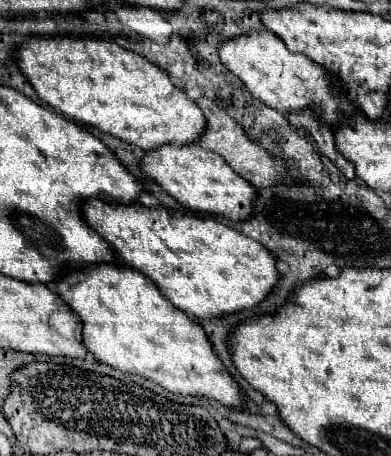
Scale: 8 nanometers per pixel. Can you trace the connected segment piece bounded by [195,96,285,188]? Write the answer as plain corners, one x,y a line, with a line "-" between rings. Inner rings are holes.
199,96
197,100
197,106
203,110
205,114
205,120
207,120
207,126
203,130
203,134
199,136
199,146
205,148
205,150
213,150
215,154
223,156
223,160
241,176
245,178
247,182
251,182
253,186
257,188
267,188
267,186
273,186
273,184
279,184
279,180
285,176
285,170
281,168
281,164
277,160
273,160
271,156
267,156
267,152
259,146
255,146
255,142
251,142
245,134
243,134
243,128
233,120
229,118
215,102
211,102
209,98
205,96

